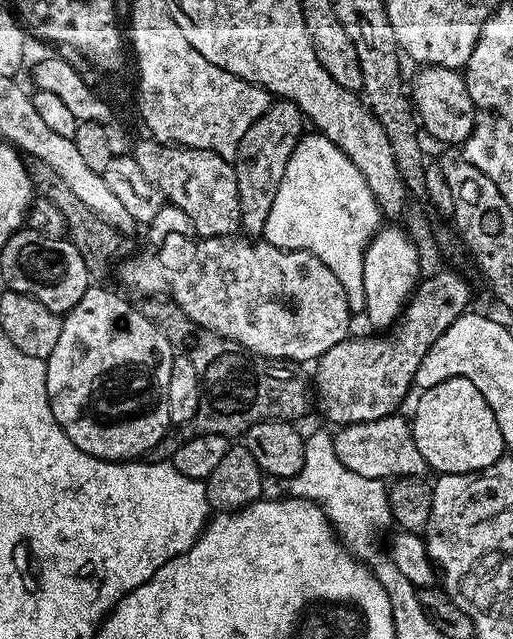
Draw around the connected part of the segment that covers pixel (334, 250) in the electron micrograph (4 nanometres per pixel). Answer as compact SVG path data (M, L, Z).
M307 133L302 136L289 157L283 181L267 219L263 239L277 248L287 251L308 251L321 261L325 261L325 265L333 269L337 281L341 281L341 289L345 289L345 297L352 312L359 313L364 310L366 301L365 253L371 239L380 231L379 219L381 220L379 202L373 197L365 177L361 177L357 165L353 165L353 161L349 161L346 153L333 141L318 133Z

